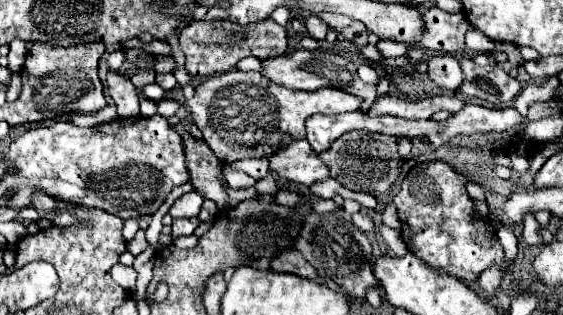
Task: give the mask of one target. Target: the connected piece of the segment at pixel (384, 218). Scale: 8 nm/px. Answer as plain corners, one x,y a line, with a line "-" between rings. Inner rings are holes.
393,202
385,206
385,210
383,210
383,214
381,214
381,222
383,222
385,226
389,226
389,228
395,228
395,230
401,228
401,222
399,222
399,218
397,218
397,208
395,208

